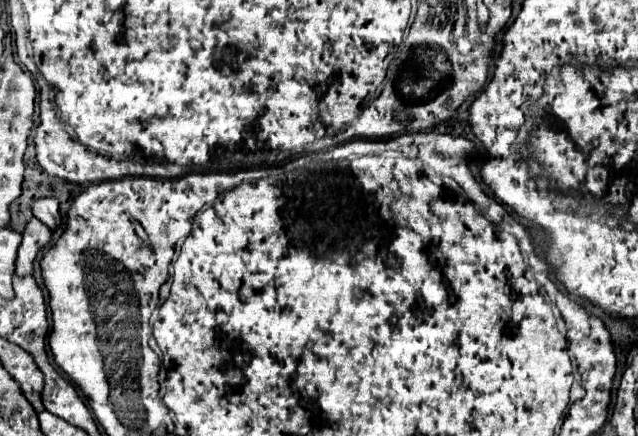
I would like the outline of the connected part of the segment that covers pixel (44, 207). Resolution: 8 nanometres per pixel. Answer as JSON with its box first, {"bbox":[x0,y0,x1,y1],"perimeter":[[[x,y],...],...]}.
{"bbox":[32,198,62,232],"perimeter":[[[40,198],[34,202],[32,212],[42,224],[46,224],[52,232],[62,224],[62,214],[60,214],[60,202],[56,198]]]}

